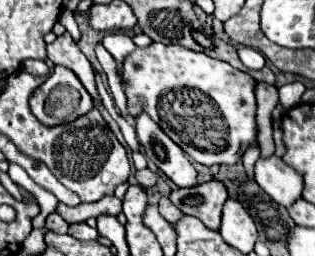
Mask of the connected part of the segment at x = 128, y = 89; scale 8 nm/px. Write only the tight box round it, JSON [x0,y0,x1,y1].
[123,43,257,165]

